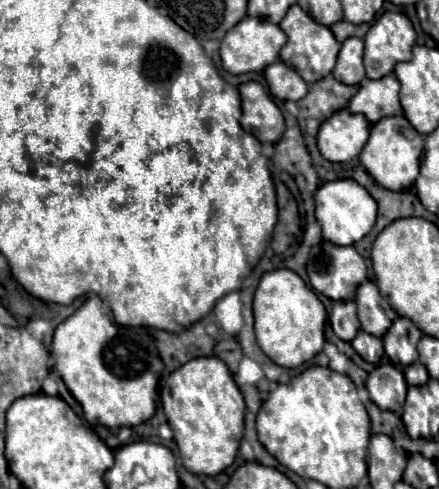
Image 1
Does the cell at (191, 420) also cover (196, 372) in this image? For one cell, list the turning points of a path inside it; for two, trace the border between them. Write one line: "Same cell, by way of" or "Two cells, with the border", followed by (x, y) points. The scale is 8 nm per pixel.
Same cell, by way of (185, 400)

